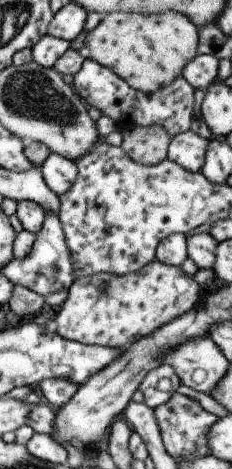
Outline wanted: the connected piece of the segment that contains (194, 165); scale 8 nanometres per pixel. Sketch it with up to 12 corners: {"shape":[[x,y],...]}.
{"shape":[[188,129],[171,138],[166,158],[189,172],[202,167],[208,142]]}

